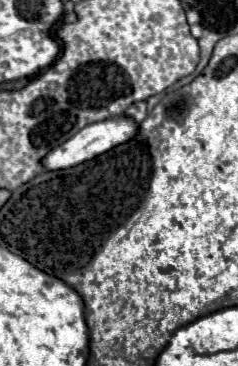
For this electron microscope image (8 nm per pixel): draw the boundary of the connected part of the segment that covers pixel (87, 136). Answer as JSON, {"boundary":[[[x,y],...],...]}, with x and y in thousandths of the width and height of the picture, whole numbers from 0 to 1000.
{"boundary":[[[525,317],[374,339],[374,344],[340,350],[282,388],[223,404],[172,437],[172,448],[189,454],[189,464],[307,459],[340,443],[366,443],[366,437],[466,410],[492,393],[550,383],[550,372],[567,372],[567,361],[576,361],[576,339]]]}

